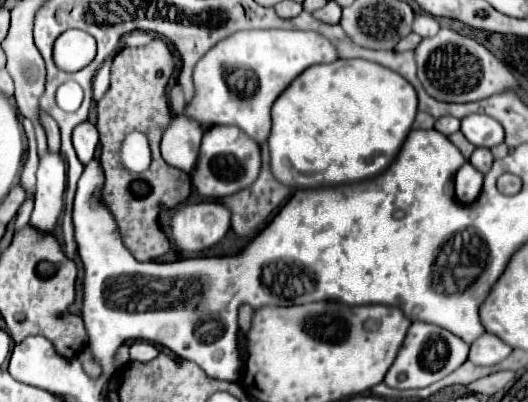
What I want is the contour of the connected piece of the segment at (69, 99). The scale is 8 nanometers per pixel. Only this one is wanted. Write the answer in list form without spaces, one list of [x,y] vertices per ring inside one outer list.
[[[67,81],[57,89],[57,105],[63,111],[77,109],[77,103],[83,101],[83,91],[75,81]]]

